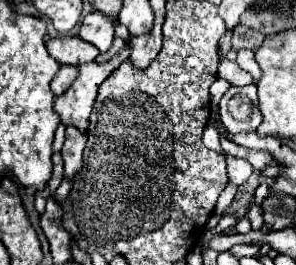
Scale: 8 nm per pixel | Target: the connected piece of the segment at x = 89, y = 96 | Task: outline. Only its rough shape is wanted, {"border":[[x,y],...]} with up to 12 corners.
{"border":[[126,44],[104,64],[78,66],[56,98],[62,124],[88,130],[98,86],[130,56]]}

